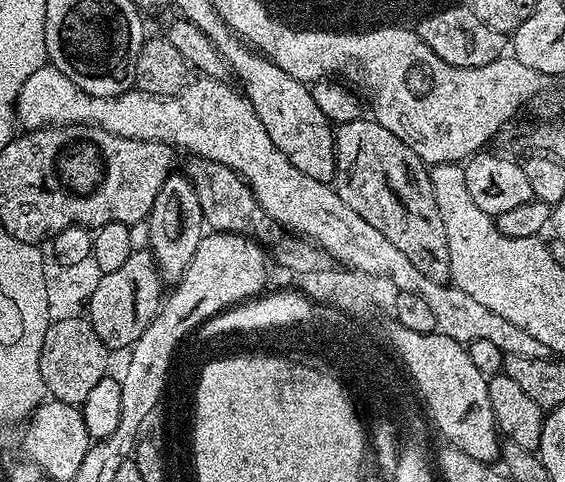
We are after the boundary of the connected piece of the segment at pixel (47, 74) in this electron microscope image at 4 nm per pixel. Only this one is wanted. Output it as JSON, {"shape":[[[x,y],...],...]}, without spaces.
{"shape":[[[45,66],[26,78],[16,99],[16,118],[28,130],[61,124],[93,124],[122,138],[170,144],[177,149],[185,148],[192,152],[188,154],[201,160],[230,166],[230,170],[247,180],[257,206],[269,221],[276,223],[277,220],[284,230],[324,249],[333,261],[341,265],[388,278],[399,293],[418,294],[418,298],[430,306],[430,314],[434,314],[436,331],[446,334],[446,338],[454,338],[454,342],[465,346],[483,338],[494,342],[505,356],[518,354],[518,358],[549,359],[548,347],[528,331],[494,314],[493,310],[470,298],[452,282],[431,281],[422,274],[393,245],[390,237],[370,226],[342,202],[332,184],[323,184],[302,174],[302,170],[298,170],[298,166],[294,166],[290,158],[270,142],[270,134],[266,134],[266,126],[262,126],[258,114],[254,114],[251,102],[231,83],[196,78],[173,96],[129,90],[110,98],[98,98],[74,86],[74,82],[70,82],[70,78],[58,69]]]}

